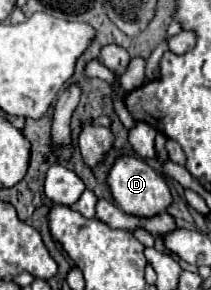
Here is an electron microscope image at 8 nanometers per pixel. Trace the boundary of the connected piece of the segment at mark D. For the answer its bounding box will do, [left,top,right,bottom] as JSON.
[107,156,173,218]

